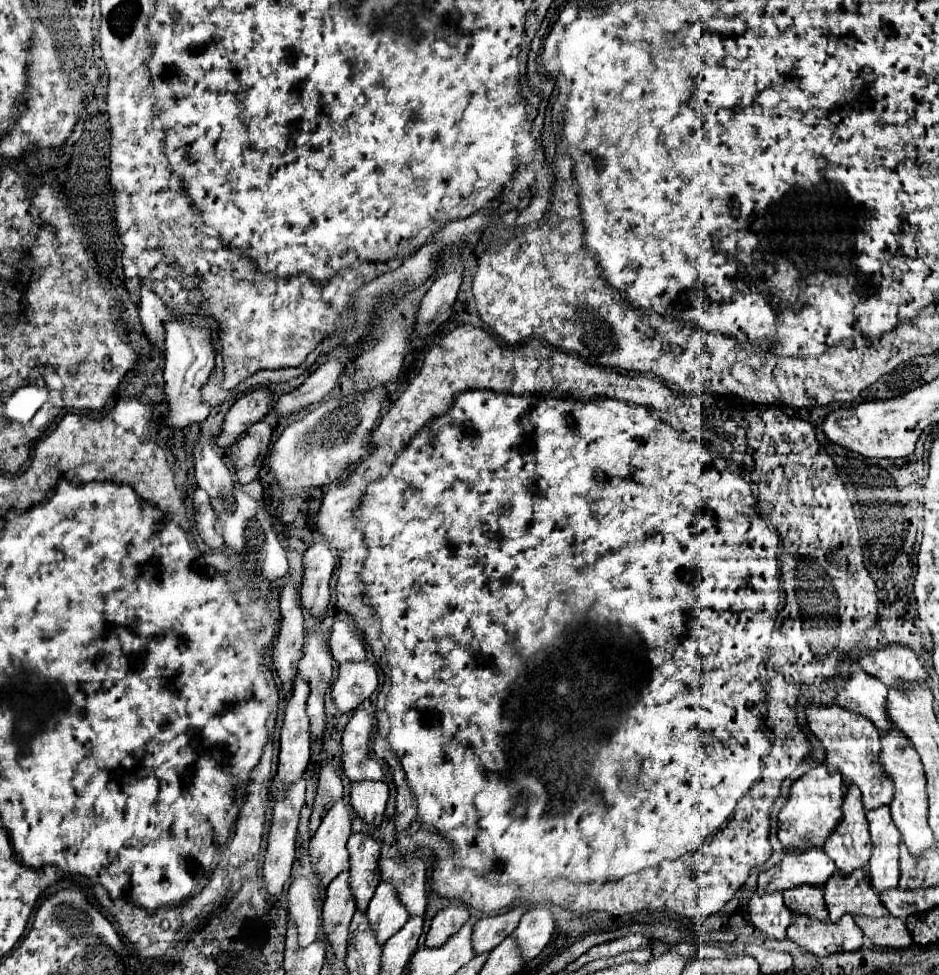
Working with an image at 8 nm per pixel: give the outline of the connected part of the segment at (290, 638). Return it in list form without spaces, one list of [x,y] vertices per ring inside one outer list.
[[[285,582],[281,586],[281,628],[277,642],[273,644],[273,662],[275,670],[283,682],[283,690],[289,692],[289,678],[297,674],[297,662],[301,658],[301,638],[305,634],[303,610],[297,596],[297,586],[293,582]]]

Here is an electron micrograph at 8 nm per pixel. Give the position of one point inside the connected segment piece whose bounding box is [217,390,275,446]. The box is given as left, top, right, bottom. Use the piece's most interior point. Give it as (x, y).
(252, 407)

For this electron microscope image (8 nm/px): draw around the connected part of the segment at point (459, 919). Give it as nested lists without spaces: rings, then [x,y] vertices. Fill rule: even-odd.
[[[447,906],[439,910],[431,922],[425,946],[443,946],[449,936],[457,934],[457,930],[469,920],[469,916],[471,914],[465,906]]]

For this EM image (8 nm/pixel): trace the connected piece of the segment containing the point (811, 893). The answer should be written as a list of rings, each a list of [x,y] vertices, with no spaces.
[[[795,886],[783,892],[785,906],[799,914],[809,914],[817,920],[827,920],[823,888],[821,886]]]

